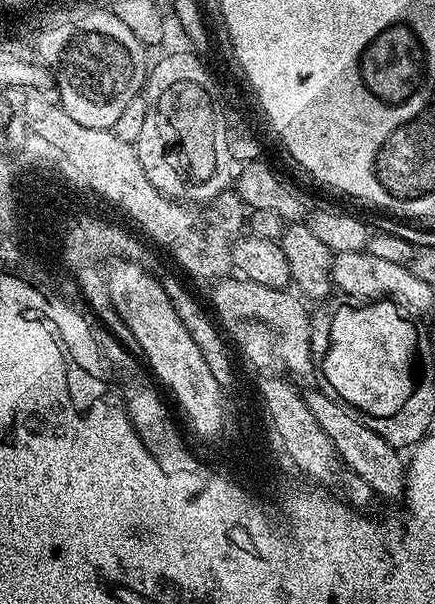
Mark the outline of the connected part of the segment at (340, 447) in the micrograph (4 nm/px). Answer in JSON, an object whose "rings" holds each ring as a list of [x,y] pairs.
{"rings":[[[312,386],[310,390],[303,391],[306,406],[318,422],[324,434],[333,442],[334,450],[339,461],[347,464],[345,466],[351,473],[359,475],[364,482],[368,482],[371,490],[379,497],[387,496],[394,500],[403,495],[406,486],[407,461],[399,449],[392,447],[388,442],[384,442],[374,430],[368,429],[358,419],[352,418],[350,414],[334,399],[328,398],[322,390]]]}

